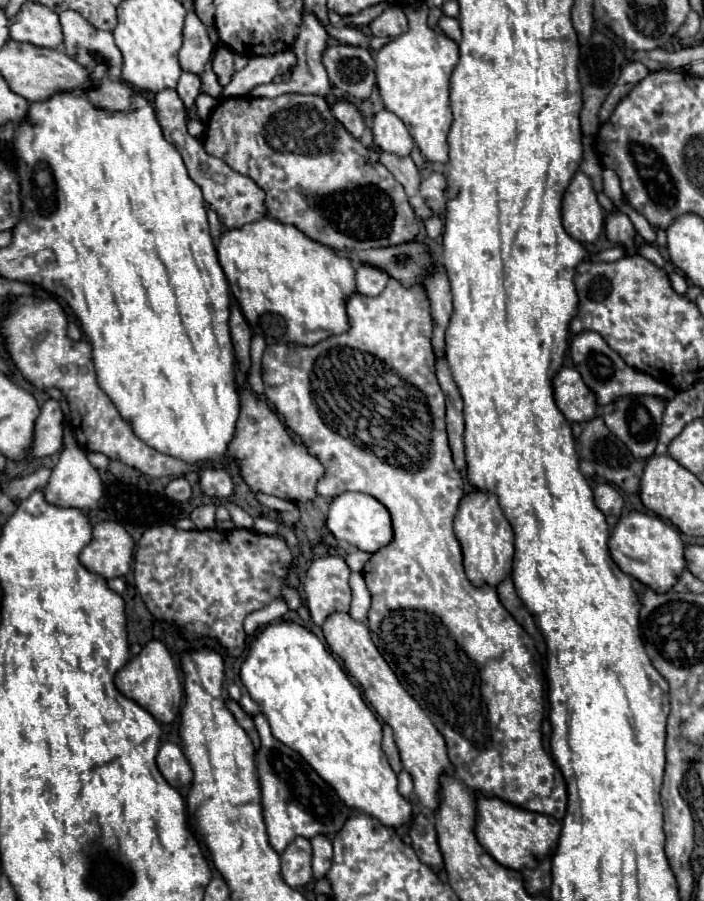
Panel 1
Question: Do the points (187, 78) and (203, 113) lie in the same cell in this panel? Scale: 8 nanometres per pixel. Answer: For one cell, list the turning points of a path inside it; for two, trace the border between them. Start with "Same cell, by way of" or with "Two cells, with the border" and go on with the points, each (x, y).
Two cells, with the border (195, 109), (196, 99), (198, 98), (199, 88), (202, 83)

